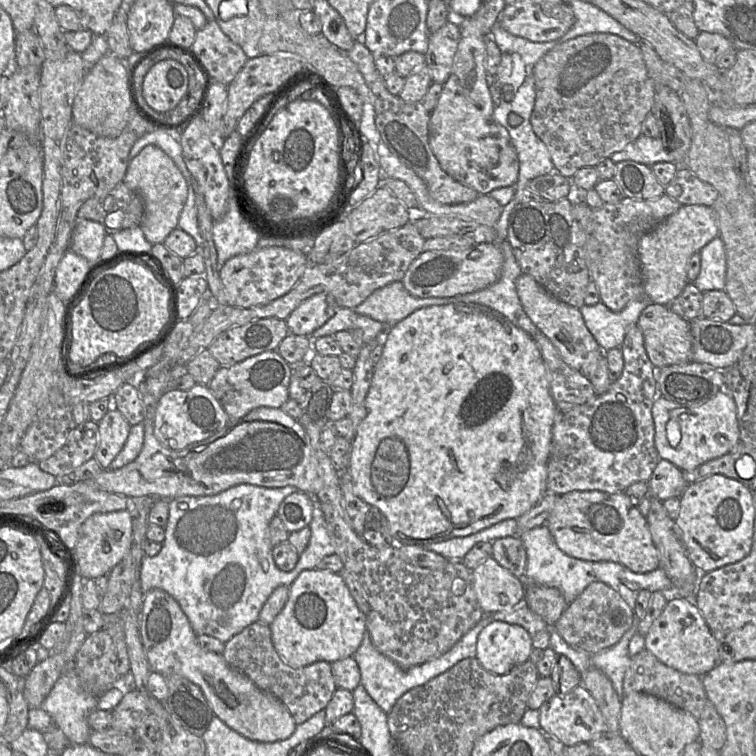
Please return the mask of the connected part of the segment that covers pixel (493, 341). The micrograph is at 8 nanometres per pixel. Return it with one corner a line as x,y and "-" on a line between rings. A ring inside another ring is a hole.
449,303
414,311
389,327
380,344
383,351
374,367
365,398
365,417
359,423
351,442
347,477
353,484
354,493
384,514
393,542
396,545
426,546
454,537
468,536
505,519
517,519
538,504
547,493
547,464
556,406
550,393
542,356
532,336
486,306

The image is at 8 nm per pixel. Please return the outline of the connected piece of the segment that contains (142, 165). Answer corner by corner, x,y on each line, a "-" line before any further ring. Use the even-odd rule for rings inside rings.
147,145
129,162
123,183
139,195
144,214
140,228
152,245
163,243
178,227
178,220
188,196
187,182
174,161
158,146

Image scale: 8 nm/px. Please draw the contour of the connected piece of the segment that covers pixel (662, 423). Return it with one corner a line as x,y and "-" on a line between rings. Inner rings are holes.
724,388
711,399
698,406
683,406
658,396
652,406
654,446
661,459
667,460
681,471
692,471
701,464
730,452
739,442
736,405
729,390

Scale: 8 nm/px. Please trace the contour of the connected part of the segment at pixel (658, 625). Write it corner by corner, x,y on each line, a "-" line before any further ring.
670,597
644,640
645,649
660,662
684,674
702,677
719,663
717,642
693,599

